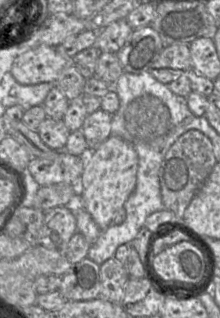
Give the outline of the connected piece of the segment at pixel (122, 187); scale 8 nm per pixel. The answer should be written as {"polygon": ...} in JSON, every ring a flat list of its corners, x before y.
{"polygon":[[111,135,98,148,87,148,80,157,83,171,79,180,83,208,92,216,101,230,125,220,124,204,136,186,138,156,129,142]]}

